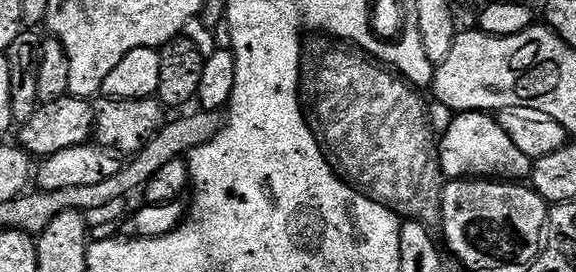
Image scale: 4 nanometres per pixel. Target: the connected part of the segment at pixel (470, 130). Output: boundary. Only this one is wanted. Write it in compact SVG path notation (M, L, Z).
M485 111L475 113L458 113L452 118L449 130L439 137L439 161L441 169L449 179L500 179L505 183L521 183L532 178L534 158L523 155L515 143L511 143L511 135L503 131L500 120Z

